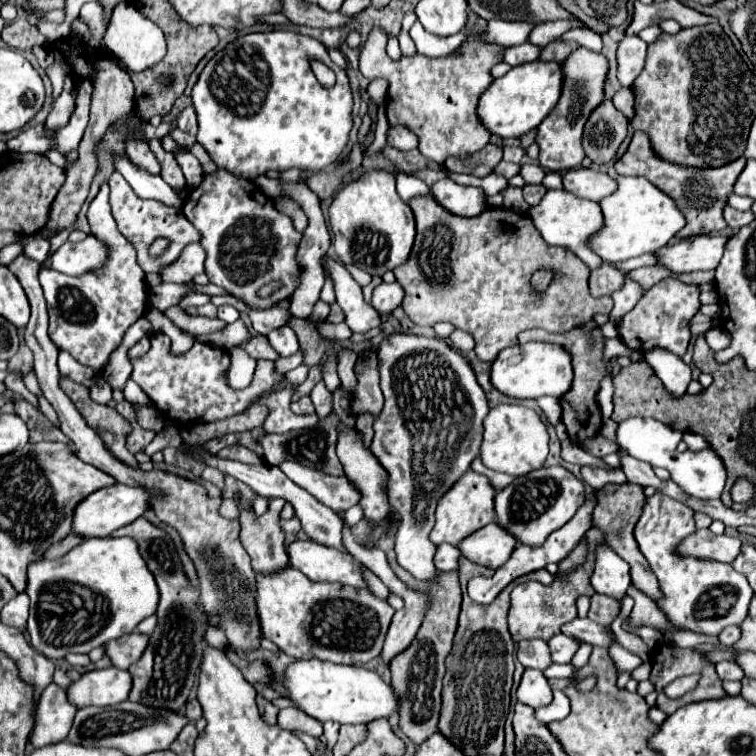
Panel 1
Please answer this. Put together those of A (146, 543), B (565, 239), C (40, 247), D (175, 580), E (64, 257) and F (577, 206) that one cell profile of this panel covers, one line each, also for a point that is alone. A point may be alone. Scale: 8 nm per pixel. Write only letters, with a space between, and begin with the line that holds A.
A D
B F
C
E

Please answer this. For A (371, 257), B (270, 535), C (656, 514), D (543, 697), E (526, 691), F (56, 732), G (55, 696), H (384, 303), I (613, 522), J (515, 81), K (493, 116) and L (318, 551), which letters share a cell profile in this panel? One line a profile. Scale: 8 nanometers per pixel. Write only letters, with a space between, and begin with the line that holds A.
A
B
C
D E
F G
H
I
J K
L

